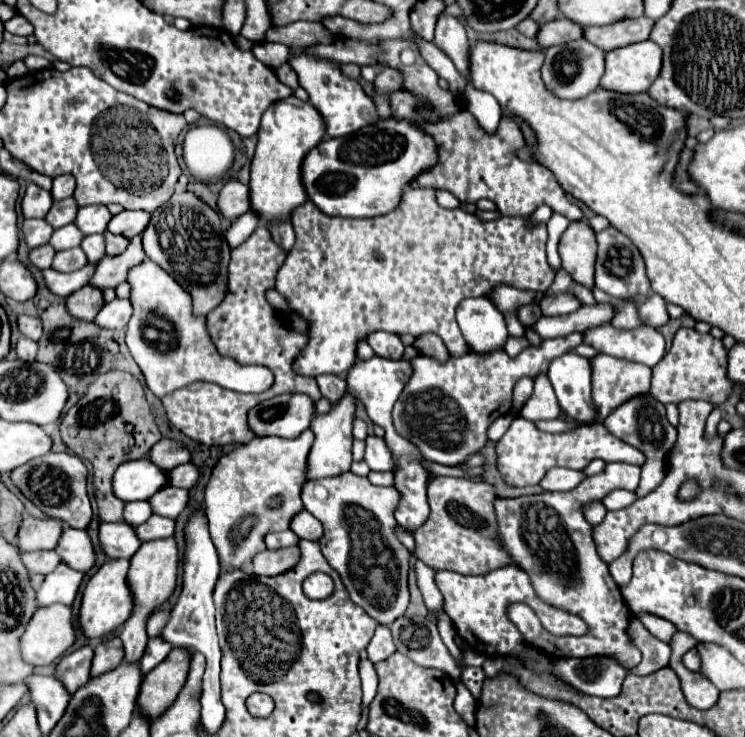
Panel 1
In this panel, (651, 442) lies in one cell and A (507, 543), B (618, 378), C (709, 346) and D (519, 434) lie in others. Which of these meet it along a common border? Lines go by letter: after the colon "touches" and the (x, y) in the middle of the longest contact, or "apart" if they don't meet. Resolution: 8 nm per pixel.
A: touches (639, 479)
B: touches (624, 402)
C: touches (656, 398)
D: touches (625, 442)

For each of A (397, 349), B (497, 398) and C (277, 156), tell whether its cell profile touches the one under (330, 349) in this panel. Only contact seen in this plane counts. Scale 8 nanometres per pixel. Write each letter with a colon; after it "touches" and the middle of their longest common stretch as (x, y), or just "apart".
A: touches (382, 330)
B: touches (458, 355)
C: touches (296, 208)

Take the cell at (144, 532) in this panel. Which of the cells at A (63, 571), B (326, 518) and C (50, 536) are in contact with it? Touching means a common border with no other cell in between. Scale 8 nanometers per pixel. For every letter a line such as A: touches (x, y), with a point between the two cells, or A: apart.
A: apart
B: apart
C: apart

